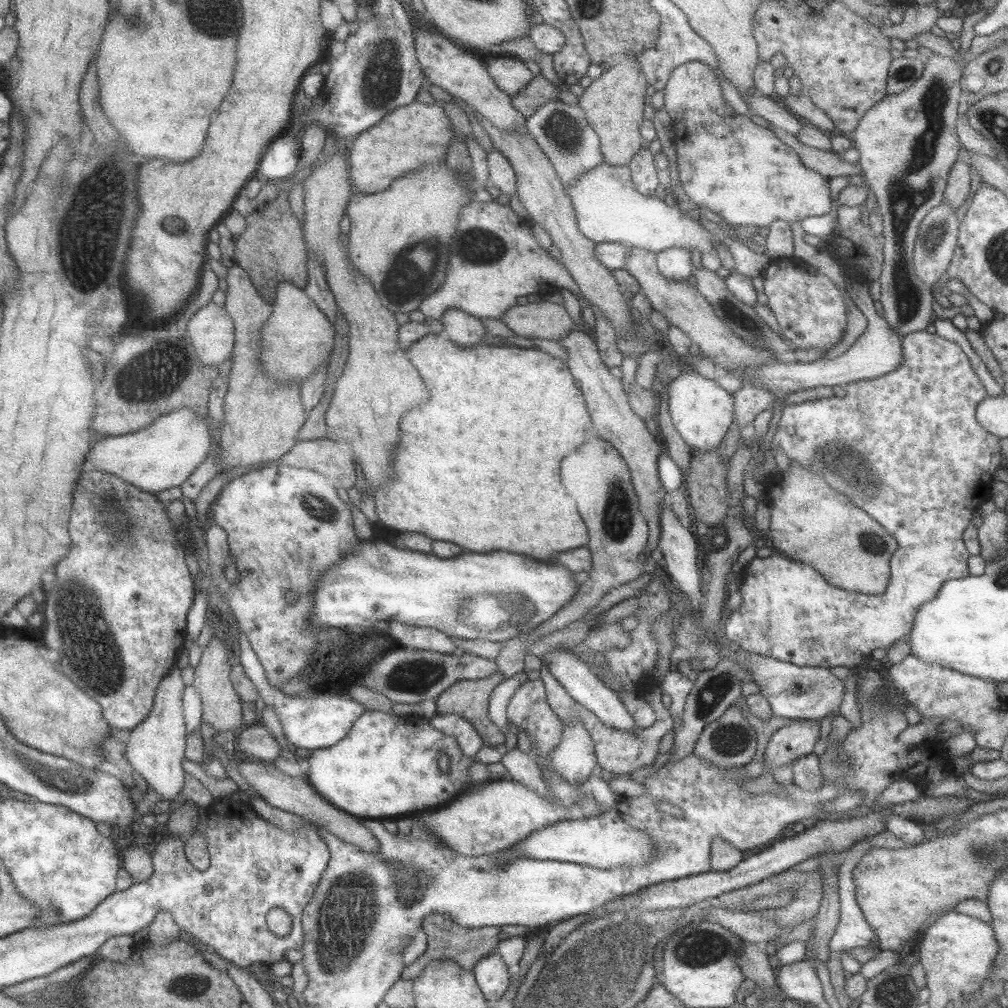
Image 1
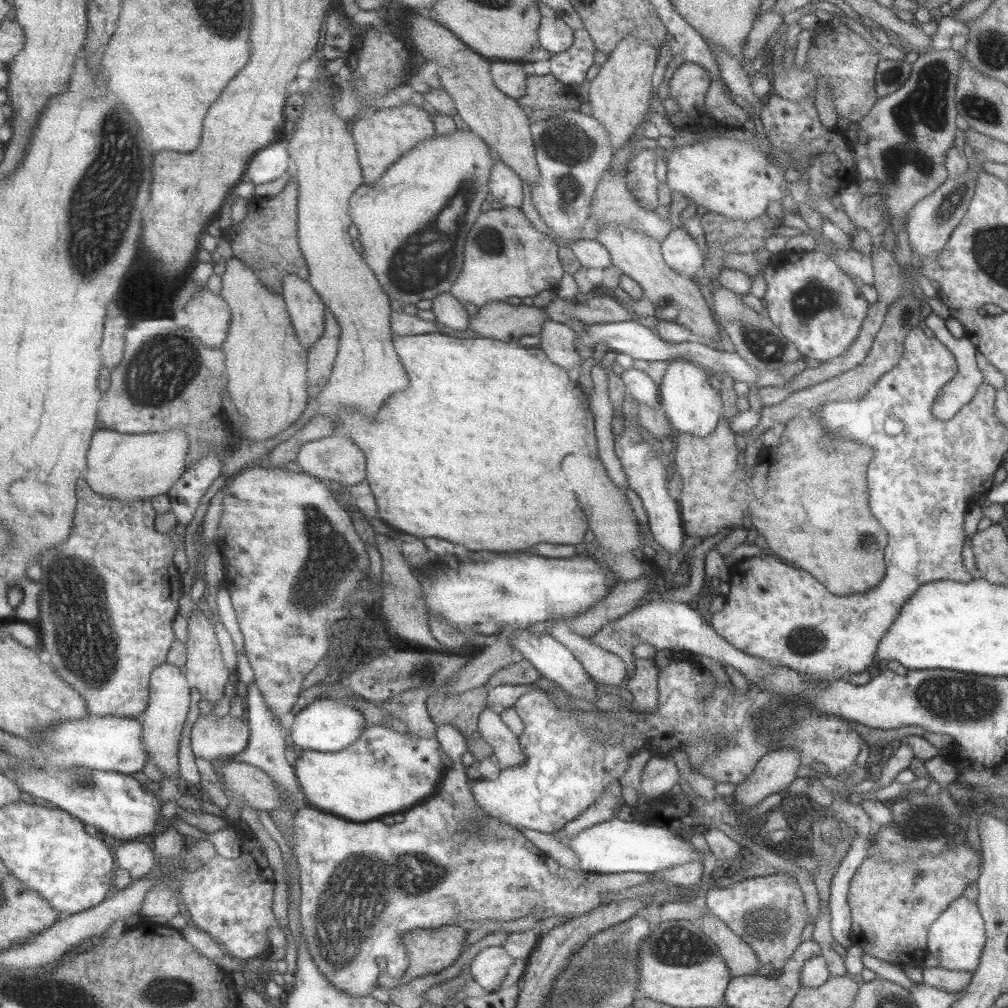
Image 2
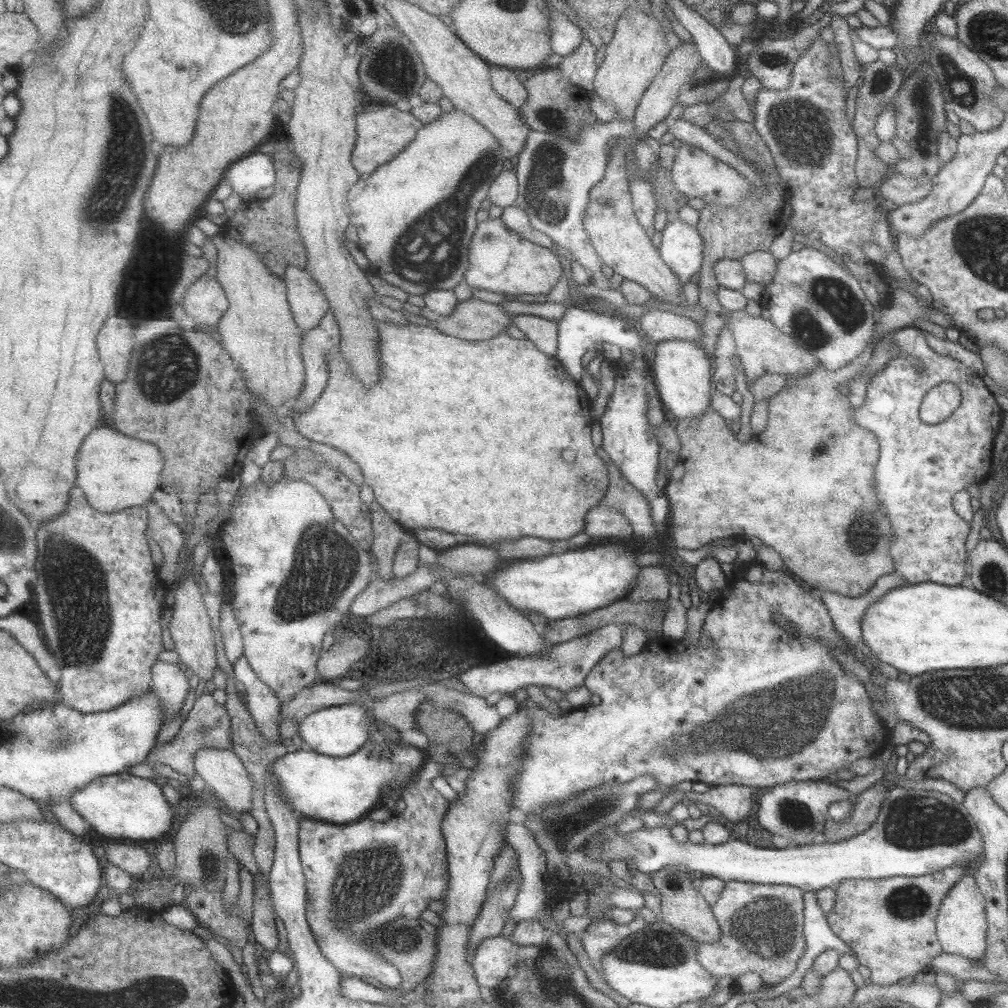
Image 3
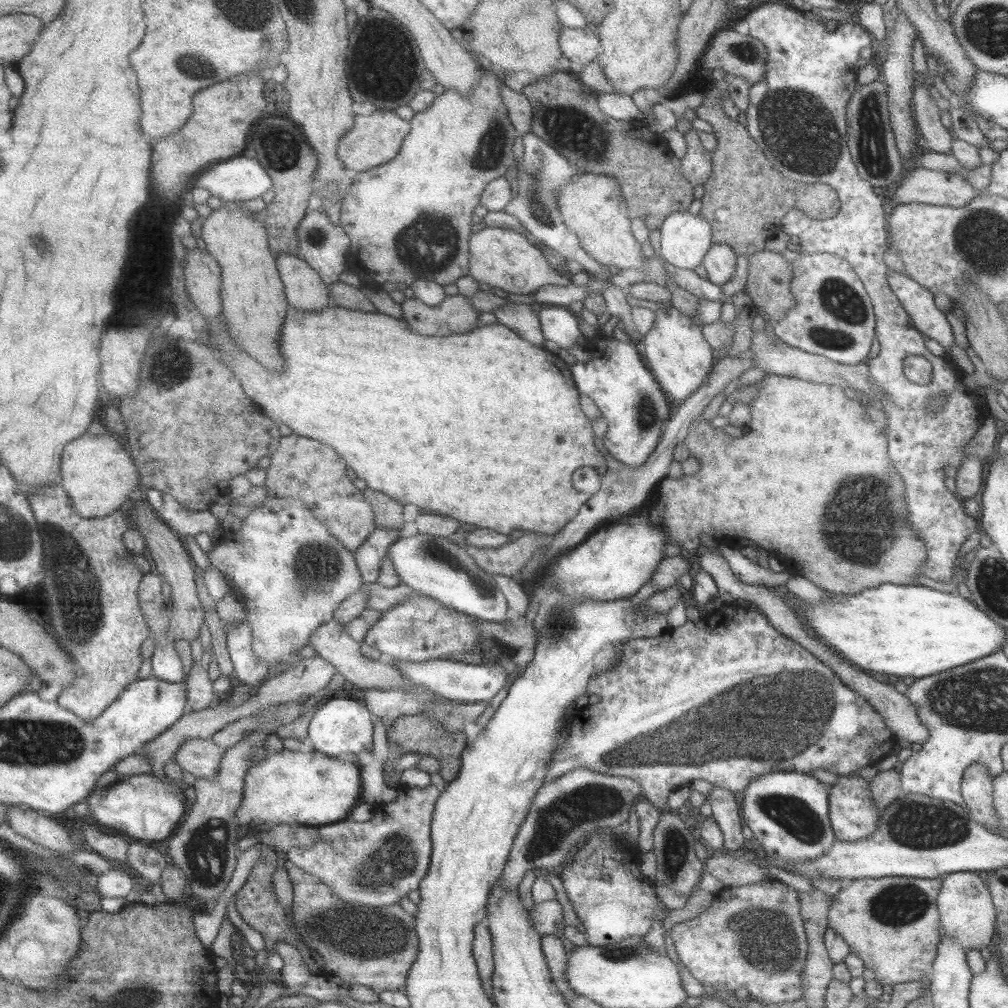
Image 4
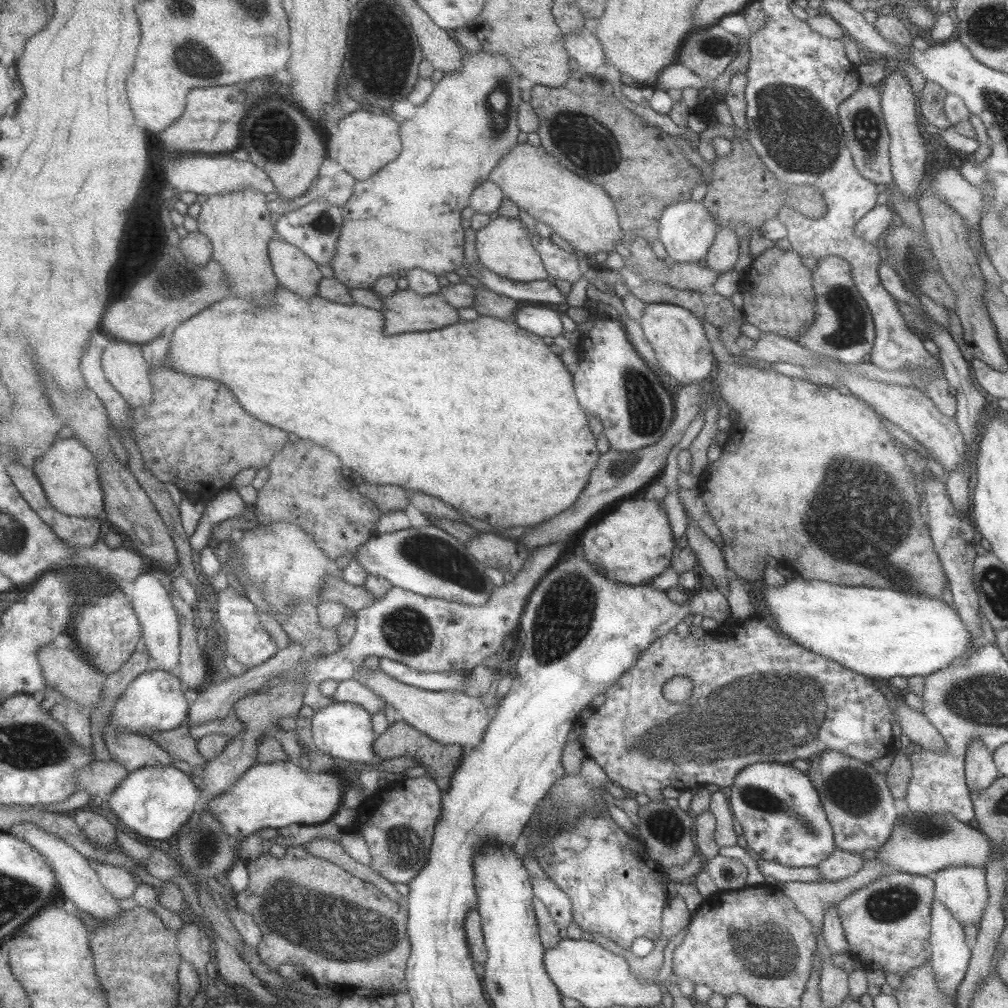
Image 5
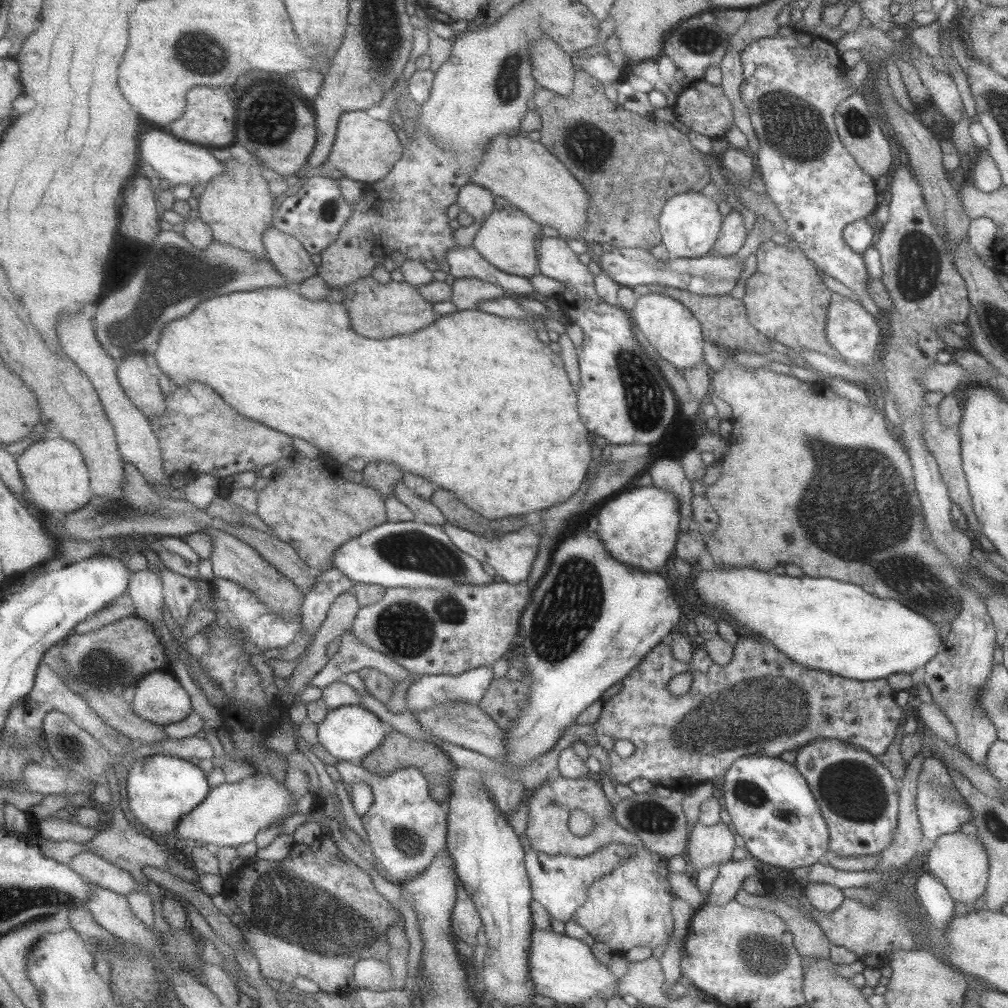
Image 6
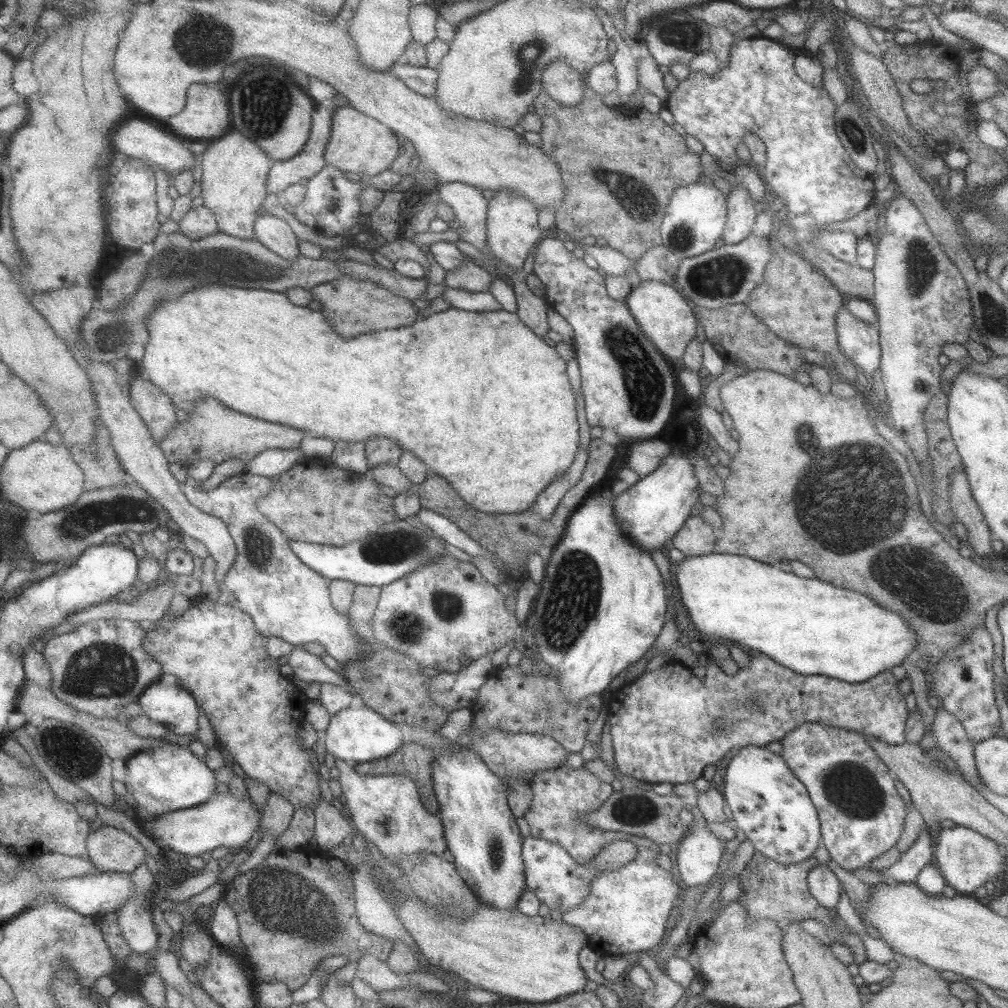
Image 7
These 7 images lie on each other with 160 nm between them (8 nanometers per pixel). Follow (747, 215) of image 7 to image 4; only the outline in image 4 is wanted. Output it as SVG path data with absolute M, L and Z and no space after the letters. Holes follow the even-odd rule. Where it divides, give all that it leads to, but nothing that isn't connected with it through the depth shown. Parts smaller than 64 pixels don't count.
M712 244L703 256L702 265L708 282L720 286L735 273L736 255L727 244Z

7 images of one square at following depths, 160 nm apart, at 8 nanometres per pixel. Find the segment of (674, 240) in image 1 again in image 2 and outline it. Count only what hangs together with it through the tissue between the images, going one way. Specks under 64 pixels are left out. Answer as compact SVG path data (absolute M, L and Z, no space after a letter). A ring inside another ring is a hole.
M610 169L606 170L597 184L593 198L590 204L590 217L587 219L587 223L583 225L581 229L581 235L579 239L593 239L597 236L597 230L599 230L599 225L601 224L617 224L617 225L635 225L635 228L639 228L641 232L645 232L645 236L655 242L663 242L665 236L671 232L672 226L668 218L666 220L660 220L653 210L646 210L642 208L641 204L631 196L629 190L626 189L626 184L624 181L624 170L613 174Z

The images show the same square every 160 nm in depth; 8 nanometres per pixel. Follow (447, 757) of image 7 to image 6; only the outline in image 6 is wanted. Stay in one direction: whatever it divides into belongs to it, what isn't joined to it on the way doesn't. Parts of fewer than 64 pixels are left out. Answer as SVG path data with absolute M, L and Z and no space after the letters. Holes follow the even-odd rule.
M457 767L455 772L449 772L447 781L447 855L453 861L456 878L475 905L487 940L479 980L484 984L488 998L499 1000L503 1007L533 1007L535 1005L528 1000L529 996L535 995L535 987L528 978L526 957L533 927L529 906L532 892L523 862L523 848L513 827L483 787L481 773Z

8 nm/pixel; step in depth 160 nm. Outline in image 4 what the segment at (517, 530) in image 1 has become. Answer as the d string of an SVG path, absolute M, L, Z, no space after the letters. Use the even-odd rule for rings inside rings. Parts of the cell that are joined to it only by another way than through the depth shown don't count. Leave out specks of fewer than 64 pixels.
M328 304L325 308L322 308L318 311L300 311L299 309L294 309L292 306L288 306L286 310L285 318L283 319L281 328L279 329L279 336L277 341L277 346L279 346L279 352L283 356L283 372L281 374L273 374L271 370L265 372L261 364L257 364L255 360L251 360L251 356L247 356L247 353L244 353L240 348L237 348L236 342L231 338L231 335L228 335L228 326L224 323L221 313L216 317L207 319L208 329L205 333L198 333L199 338L197 341L202 342L205 346L209 346L215 352L216 358L223 358L223 362L227 364L227 368L235 374L235 378L239 380L243 392L250 398L252 404L259 410L263 415L266 415L267 418L278 422L279 424L287 425L293 433L297 436L304 436L305 438L310 438L320 443L326 444L328 447L333 448L337 454L346 462L347 466L355 472L358 479L363 480L367 488L382 492L383 494L391 497L391 500L395 500L397 504L401 506L411 504L417 507L419 510L433 511L434 513L450 516L451 518L456 518L461 520L461 522L467 522L467 524L473 524L477 528L490 528L495 532L500 532L501 534L511 534L513 530L526 530L533 532L545 533L546 535L554 535L564 524L567 524L575 513L579 511L579 508L588 500L589 496L587 492L582 492L581 490L575 490L571 486L571 474L575 468L579 466L588 466L595 468L595 472L598 472L600 475L603 475L606 471L606 458L603 456L603 450L599 446L599 442L593 436L593 431L591 431L591 421L585 417L585 414L579 409L579 393L577 388L575 388L575 383L573 377L571 376L570 366L565 364L557 354L547 351L544 347L538 347L537 345L531 344L528 340L521 338L514 330L507 328L499 323L493 323L488 325L483 325L477 328L472 328L470 331L464 332L463 334L457 335L445 335L445 336L423 336L415 334L414 332L409 332L406 329L406 323L401 319L391 317L384 313L375 312L365 312L362 310L351 310L346 308L338 307L337 305Z

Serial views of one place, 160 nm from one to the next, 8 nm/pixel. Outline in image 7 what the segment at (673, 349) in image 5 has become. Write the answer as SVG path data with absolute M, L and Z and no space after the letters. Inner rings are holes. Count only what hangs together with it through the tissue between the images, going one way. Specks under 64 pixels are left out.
M658 280L641 281L641 284L631 288L631 294L624 301L633 318L645 333L645 336L655 345L655 348L671 362L681 359L687 343L695 337L695 317L687 306L686 298L679 289L672 288Z

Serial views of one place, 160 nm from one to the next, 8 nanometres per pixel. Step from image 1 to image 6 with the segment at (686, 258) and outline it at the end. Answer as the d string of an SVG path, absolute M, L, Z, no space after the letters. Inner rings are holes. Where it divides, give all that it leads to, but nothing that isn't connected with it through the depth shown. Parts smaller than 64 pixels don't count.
M693 191L668 198L658 220L661 243L671 258L700 258L712 252L722 224L721 214L717 211L717 199Z

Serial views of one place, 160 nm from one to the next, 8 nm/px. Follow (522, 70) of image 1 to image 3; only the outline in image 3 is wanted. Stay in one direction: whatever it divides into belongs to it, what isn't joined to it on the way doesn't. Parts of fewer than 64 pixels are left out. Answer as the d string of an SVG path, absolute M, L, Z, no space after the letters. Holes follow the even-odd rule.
M491 66L490 83L499 98L507 104L520 108L527 98L526 88L517 81L517 72L509 68Z

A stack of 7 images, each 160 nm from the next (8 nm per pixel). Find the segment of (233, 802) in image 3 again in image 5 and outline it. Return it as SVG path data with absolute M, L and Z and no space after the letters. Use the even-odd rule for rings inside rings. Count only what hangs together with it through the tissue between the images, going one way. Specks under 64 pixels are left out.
M181 724L173 730L151 732L151 734L144 734L143 736L153 743L157 743L161 749L171 756L171 759L182 760L191 768L196 766L203 768L208 762L197 753L197 749L195 749L197 742L190 737L185 724Z

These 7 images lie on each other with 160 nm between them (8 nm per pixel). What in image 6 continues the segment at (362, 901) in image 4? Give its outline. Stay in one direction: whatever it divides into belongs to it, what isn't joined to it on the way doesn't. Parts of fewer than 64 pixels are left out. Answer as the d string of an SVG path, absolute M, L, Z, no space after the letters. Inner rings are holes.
M339 761L334 765L343 783L351 787L355 783L369 786L373 796L371 805L363 817L362 826L367 833L369 847L381 866L398 881L407 875L421 872L439 853L446 850L446 812L448 802L431 800L425 776L417 769L397 769L385 778L374 776L361 766Z

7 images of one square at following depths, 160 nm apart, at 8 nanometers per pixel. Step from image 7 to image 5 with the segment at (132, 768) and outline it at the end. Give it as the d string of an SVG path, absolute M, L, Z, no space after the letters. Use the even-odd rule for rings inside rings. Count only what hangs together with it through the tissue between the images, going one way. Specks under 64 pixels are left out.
M171 764L136 769L127 774L112 792L103 806L109 808L123 826L153 840L169 839L184 830L195 804L200 801L200 790L191 782L191 775L187 776Z

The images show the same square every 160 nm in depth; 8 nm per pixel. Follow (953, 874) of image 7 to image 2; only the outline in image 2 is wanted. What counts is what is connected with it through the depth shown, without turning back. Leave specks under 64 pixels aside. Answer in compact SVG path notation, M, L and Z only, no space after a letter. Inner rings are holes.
M959 895L930 924L927 933L926 952L937 958L941 968L973 972L979 964L985 939L984 922L978 911L976 901Z

